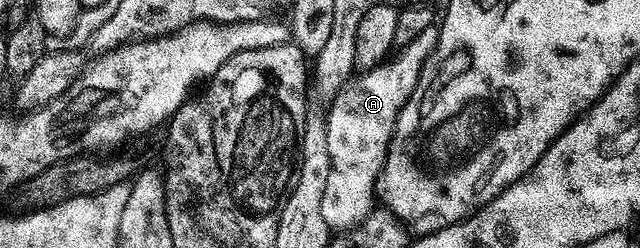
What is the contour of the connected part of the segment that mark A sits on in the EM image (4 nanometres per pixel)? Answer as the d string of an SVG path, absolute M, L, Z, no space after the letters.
M435 24L426 27L426 31L399 46L400 54L398 49L391 59L349 77L331 98L332 106L329 104L326 109L330 179L326 179L326 192L322 195L322 219L326 219L329 230L347 231L372 212L376 181L380 178L392 133L396 130L396 120L416 89L424 61L436 50L439 38L440 31Z

